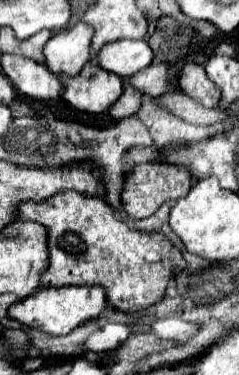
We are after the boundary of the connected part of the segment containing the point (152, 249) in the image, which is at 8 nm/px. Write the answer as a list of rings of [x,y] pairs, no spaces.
[[[58,192],[44,202],[26,202],[20,206],[20,220],[34,220],[48,228],[48,248],[50,248],[50,268],[42,276],[42,286],[94,286],[100,284],[108,292],[108,304],[122,312],[140,312],[162,300],[168,282],[176,272],[186,268],[186,260],[180,250],[158,232],[132,230],[126,222],[114,216],[114,210],[104,198],[84,196],[78,192]]]

